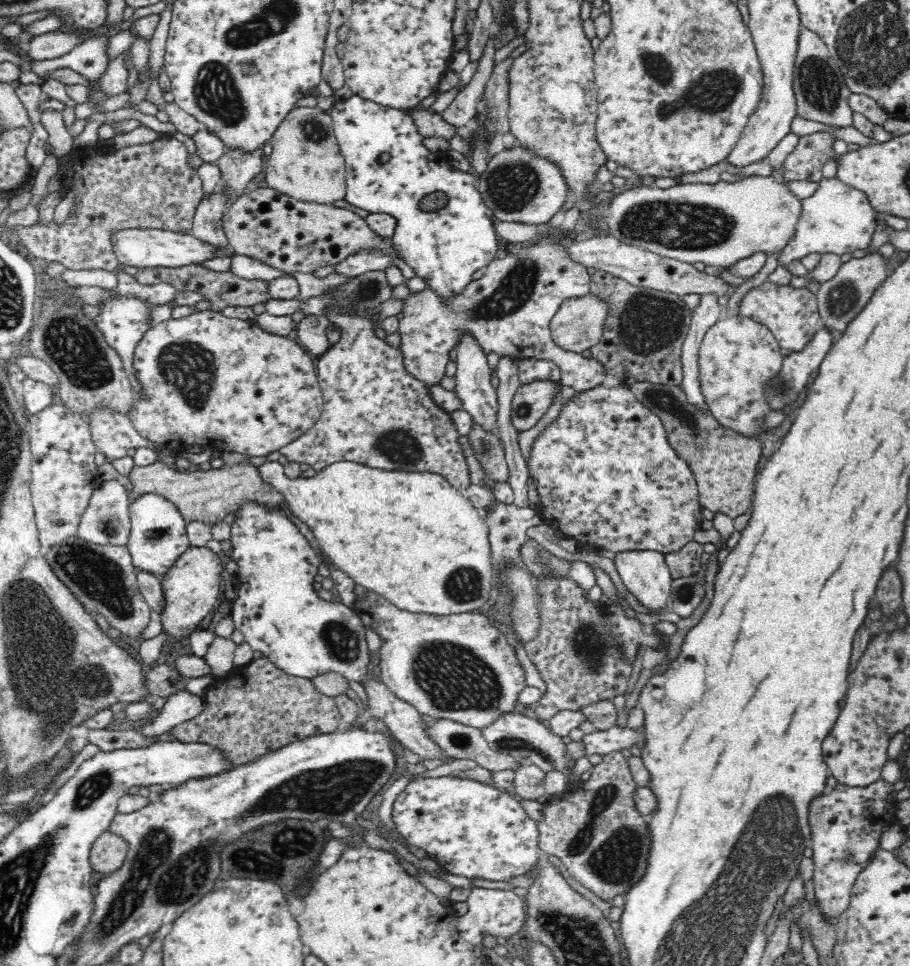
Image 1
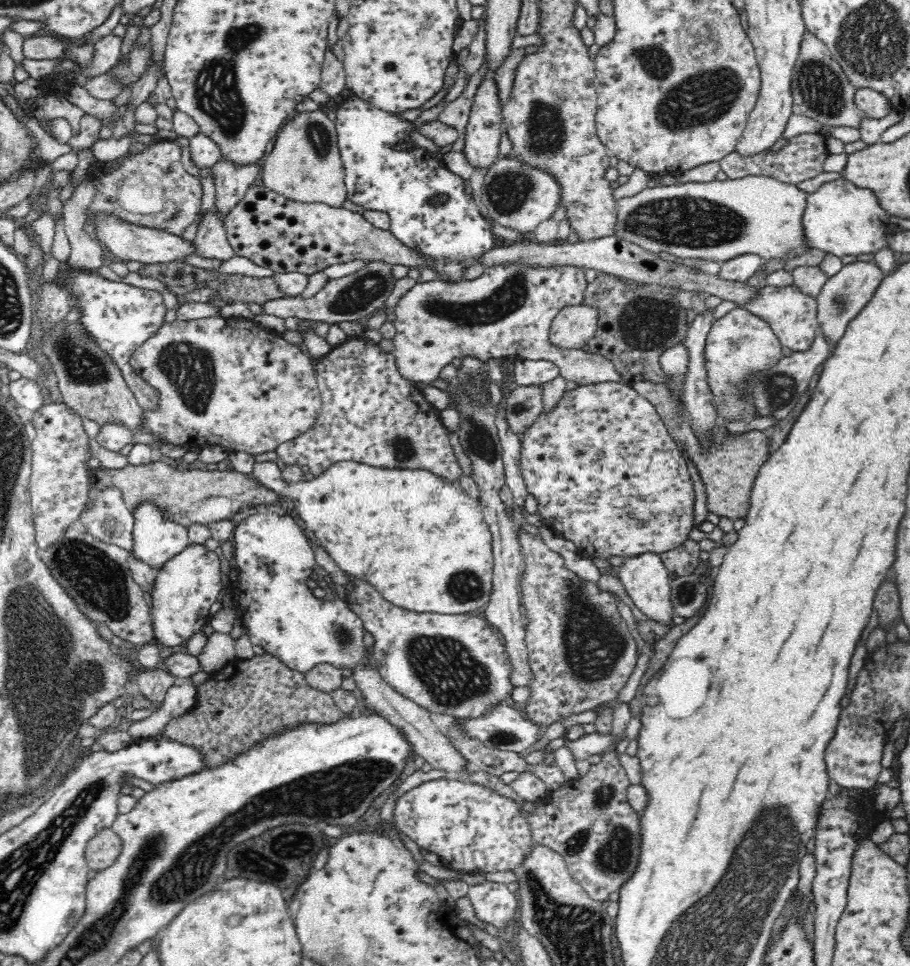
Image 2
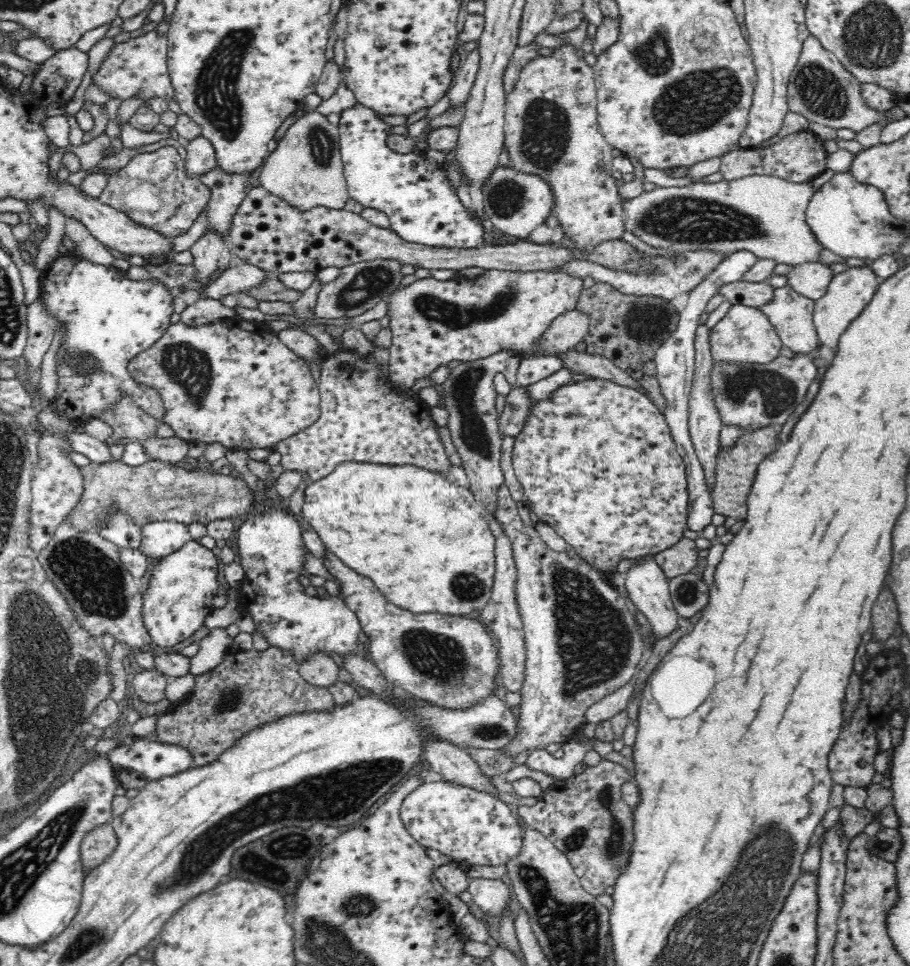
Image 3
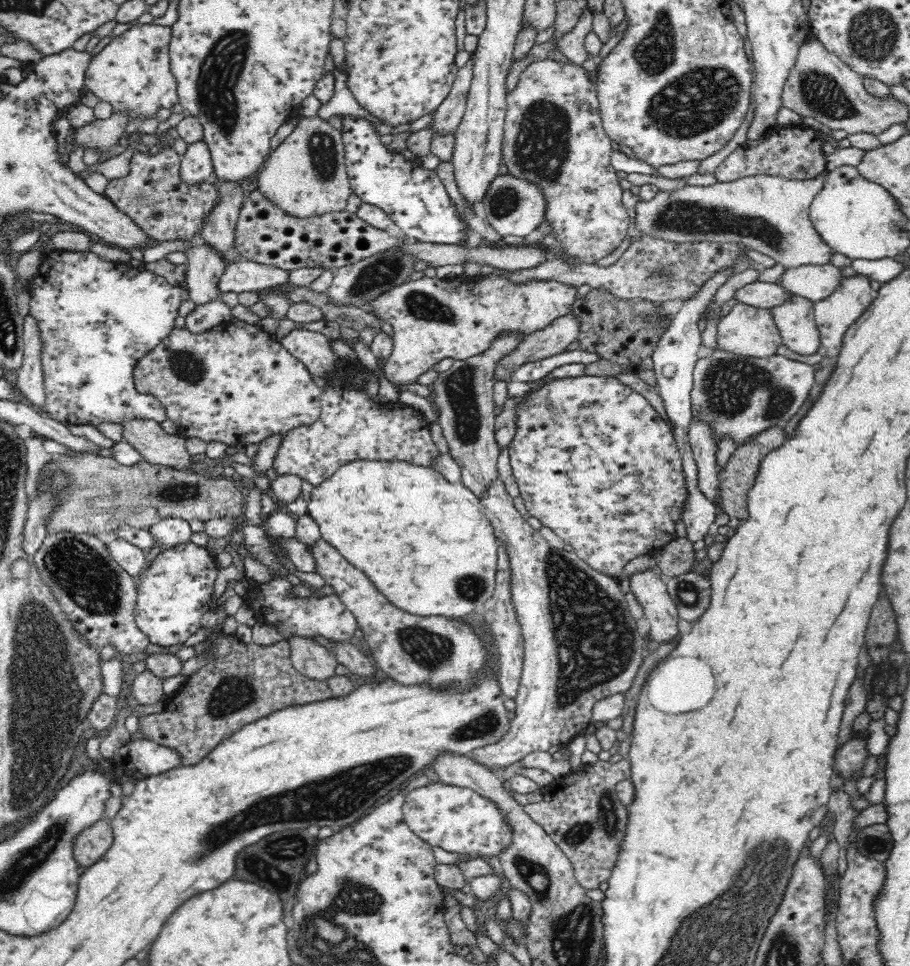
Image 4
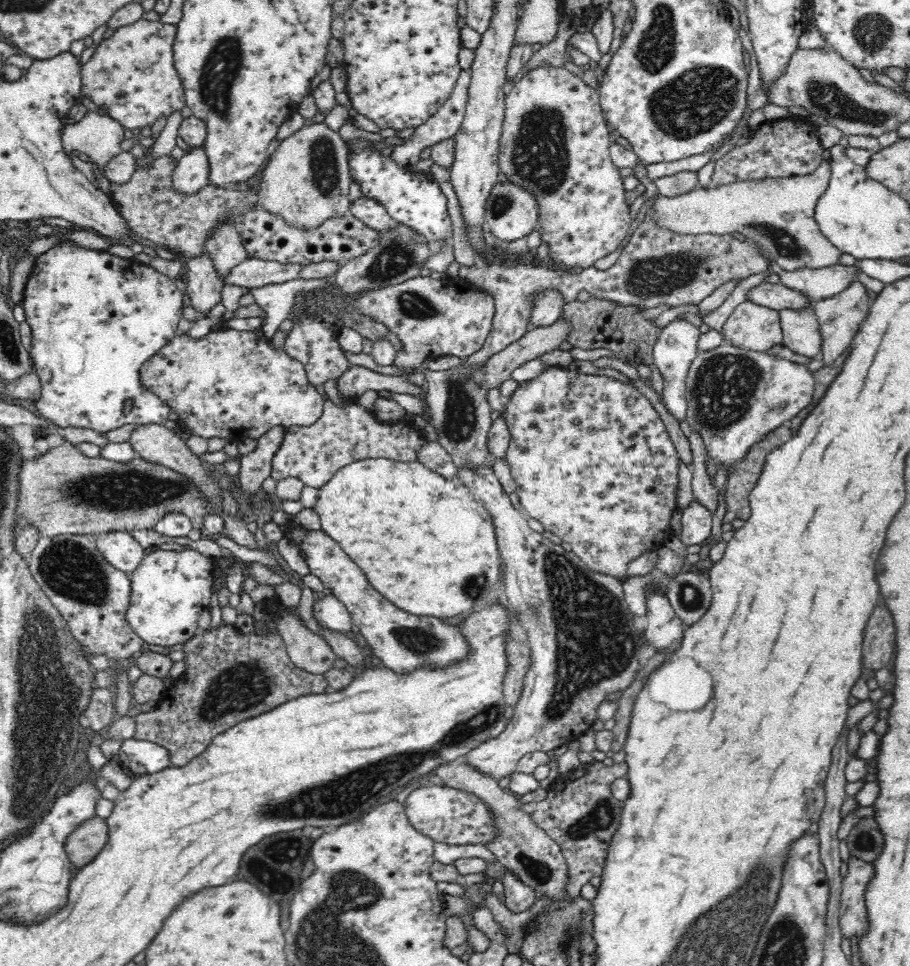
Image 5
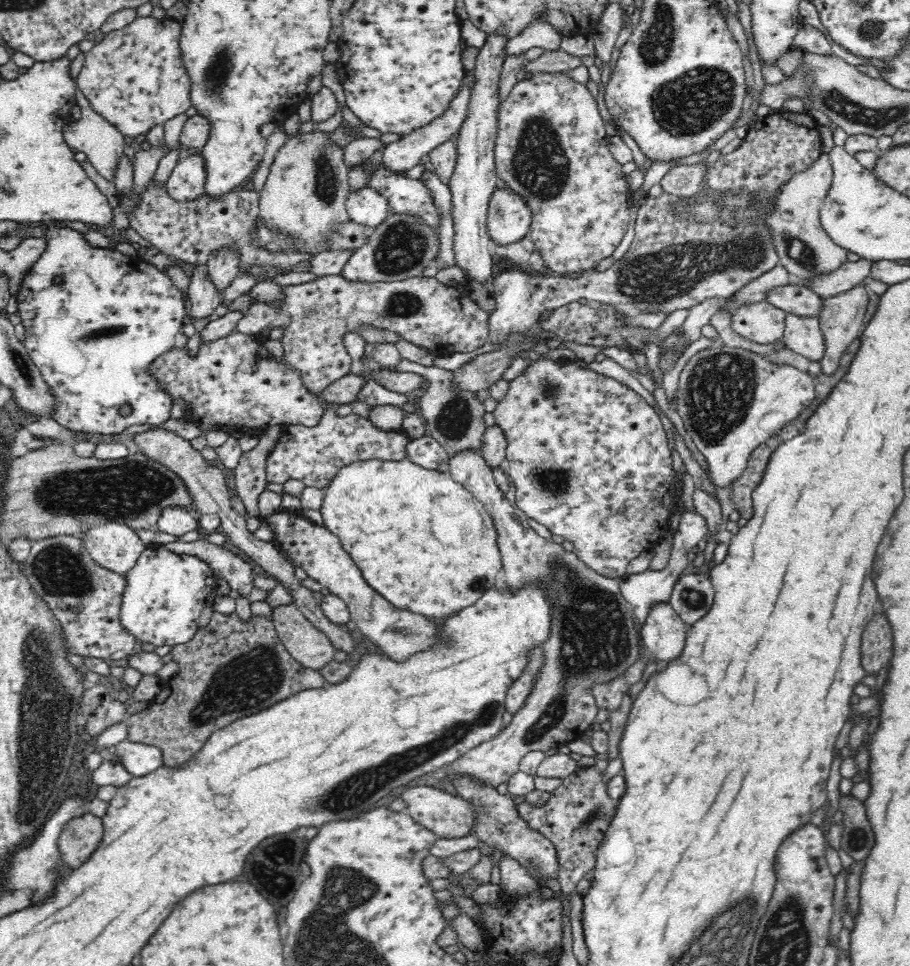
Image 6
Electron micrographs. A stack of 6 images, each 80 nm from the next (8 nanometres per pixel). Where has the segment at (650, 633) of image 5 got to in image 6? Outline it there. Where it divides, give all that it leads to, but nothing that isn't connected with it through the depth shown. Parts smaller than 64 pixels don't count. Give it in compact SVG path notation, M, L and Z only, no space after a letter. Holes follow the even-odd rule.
M662 601L650 608L644 624L639 627L644 649L651 652L653 659L666 662L680 654L689 628L672 605Z

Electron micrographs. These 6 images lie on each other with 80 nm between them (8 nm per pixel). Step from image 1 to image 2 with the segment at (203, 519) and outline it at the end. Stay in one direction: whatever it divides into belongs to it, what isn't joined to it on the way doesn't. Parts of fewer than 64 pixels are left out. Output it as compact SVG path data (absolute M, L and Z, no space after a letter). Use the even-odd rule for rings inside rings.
M158 459L148 465L128 465L122 470L94 470L93 486L90 492L108 485L116 485L124 495L126 507L133 508L146 499L154 500L166 509L170 518L184 526L198 523L209 525L224 519L235 519L251 508L261 508L278 502L278 493L262 484L256 475L242 473L236 469L180 471L176 467L162 463Z

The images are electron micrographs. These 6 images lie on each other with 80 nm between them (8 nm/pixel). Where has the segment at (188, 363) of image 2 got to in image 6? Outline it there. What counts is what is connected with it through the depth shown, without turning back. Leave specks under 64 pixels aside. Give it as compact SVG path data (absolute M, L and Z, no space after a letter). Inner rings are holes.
M230 330L229 334L222 338L201 342L196 354L190 354L188 348L171 347L148 366L147 374L173 403L182 402L186 406L186 418L194 422L198 428L202 428L204 434L225 432L232 436L240 432L260 437L275 424L316 426L325 409L324 402L320 401L321 397L306 387L303 375L294 365L290 365L282 358L276 358L264 346L264 341L258 340L256 335L235 330Z

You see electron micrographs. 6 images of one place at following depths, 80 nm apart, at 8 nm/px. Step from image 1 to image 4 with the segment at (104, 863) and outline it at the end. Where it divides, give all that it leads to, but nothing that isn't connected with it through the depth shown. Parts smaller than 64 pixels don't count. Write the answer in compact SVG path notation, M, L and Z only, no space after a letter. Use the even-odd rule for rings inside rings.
M107 819L96 822L91 828L78 835L74 842L74 857L84 868L97 864L114 844L114 834Z

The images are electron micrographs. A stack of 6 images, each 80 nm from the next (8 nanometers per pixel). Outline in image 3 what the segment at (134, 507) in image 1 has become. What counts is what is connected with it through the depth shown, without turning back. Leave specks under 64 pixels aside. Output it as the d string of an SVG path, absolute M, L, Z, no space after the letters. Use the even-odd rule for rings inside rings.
M148 521L142 526L139 526L141 533L141 542L139 552L145 556L145 558L152 558L152 560L162 561L162 558L170 556L178 552L187 542L192 541L191 534L189 533L189 527L185 524L172 521Z

